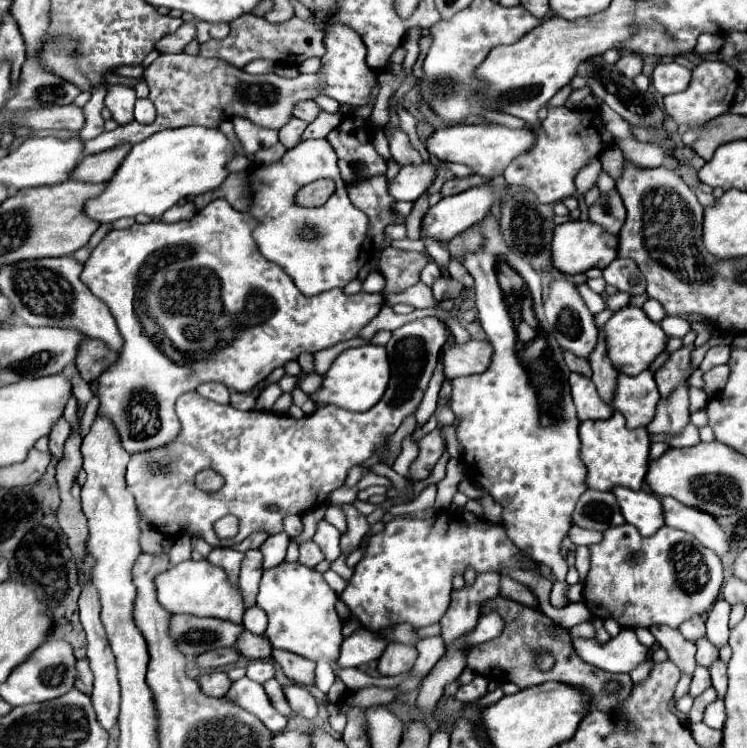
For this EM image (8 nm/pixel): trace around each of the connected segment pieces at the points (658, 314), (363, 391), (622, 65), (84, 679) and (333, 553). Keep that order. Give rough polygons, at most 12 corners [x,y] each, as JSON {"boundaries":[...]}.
{"boundaries":[[[647,299],[641,307],[645,315],[659,323],[665,317],[663,307],[655,299]],[[381,345],[345,349],[315,403],[371,409],[391,371]],[[623,51],[617,69],[635,77],[643,69],[639,53]],[[87,659],[77,661],[77,685],[81,693],[91,695],[93,673]],[[317,523],[313,541],[335,561],[341,533],[331,523]]]}

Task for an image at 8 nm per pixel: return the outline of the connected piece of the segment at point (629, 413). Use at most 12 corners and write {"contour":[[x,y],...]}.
{"contour":[[651,371],[619,373],[613,407],[629,429],[655,417],[659,391]]}

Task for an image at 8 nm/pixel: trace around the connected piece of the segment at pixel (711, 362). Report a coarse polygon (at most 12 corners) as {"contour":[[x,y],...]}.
{"contour":[[715,345],[707,351],[701,371],[728,363],[730,346]]}

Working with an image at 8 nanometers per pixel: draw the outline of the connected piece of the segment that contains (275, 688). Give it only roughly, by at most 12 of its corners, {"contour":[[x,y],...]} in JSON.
{"contour":[[277,679],[265,681],[265,693],[273,707],[289,719],[291,709]]}

